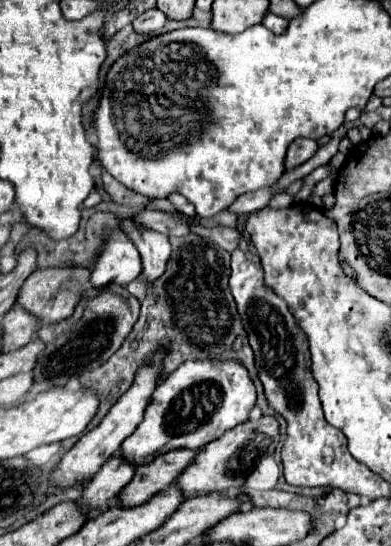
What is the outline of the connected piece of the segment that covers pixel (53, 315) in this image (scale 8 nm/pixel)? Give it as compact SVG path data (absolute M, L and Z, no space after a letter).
M46 268L46 270L36 270L32 276L24 280L20 286L20 294L16 298L16 304L34 314L40 324L56 324L72 316L82 292L90 286L90 270L84 268Z

